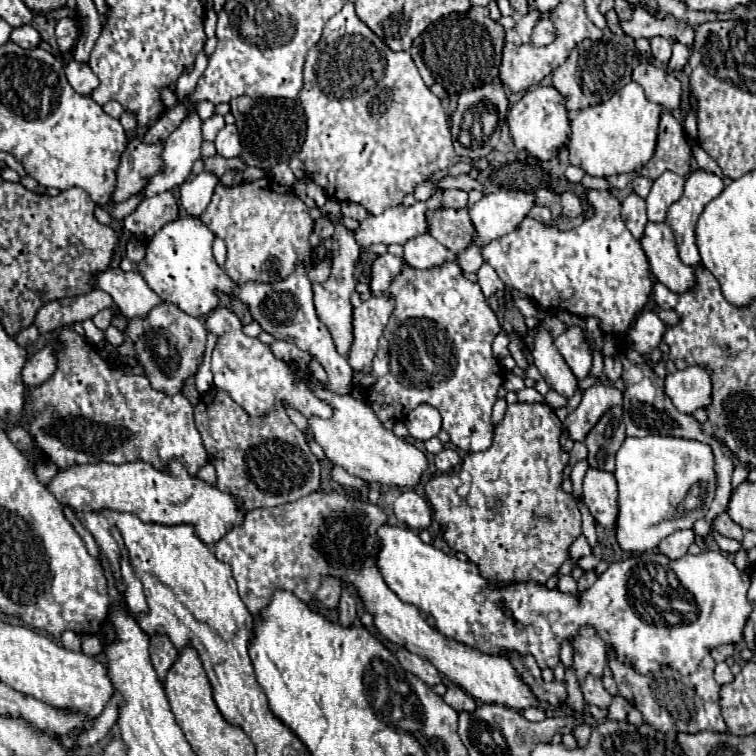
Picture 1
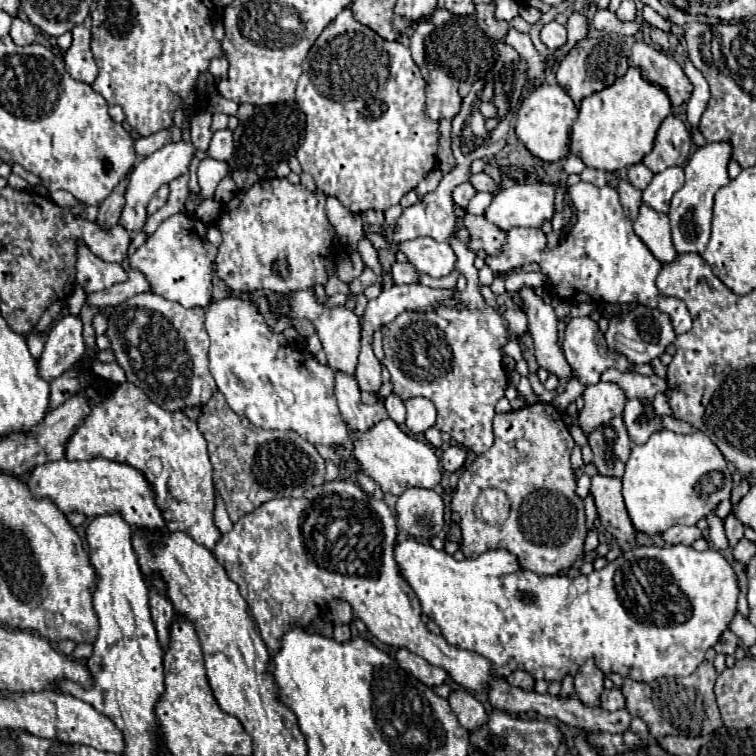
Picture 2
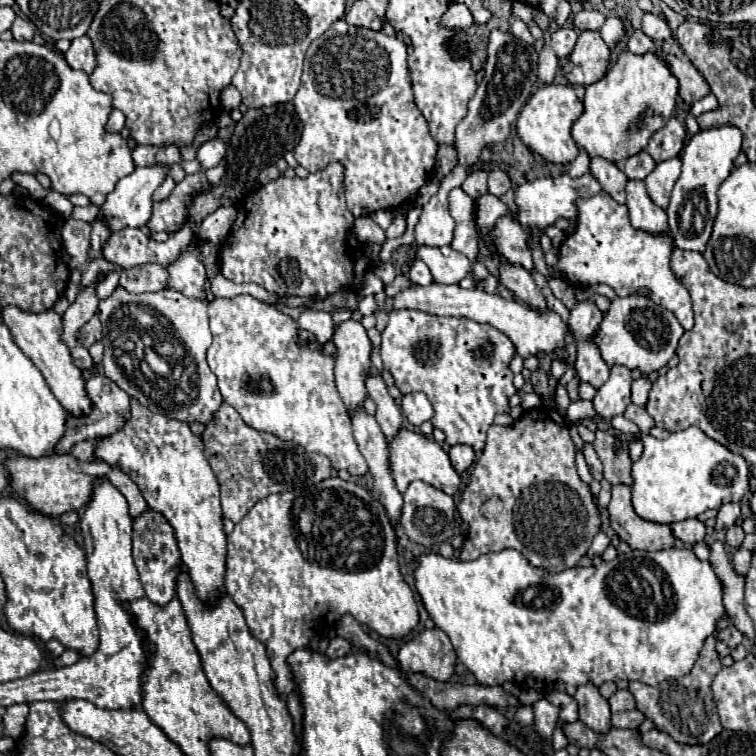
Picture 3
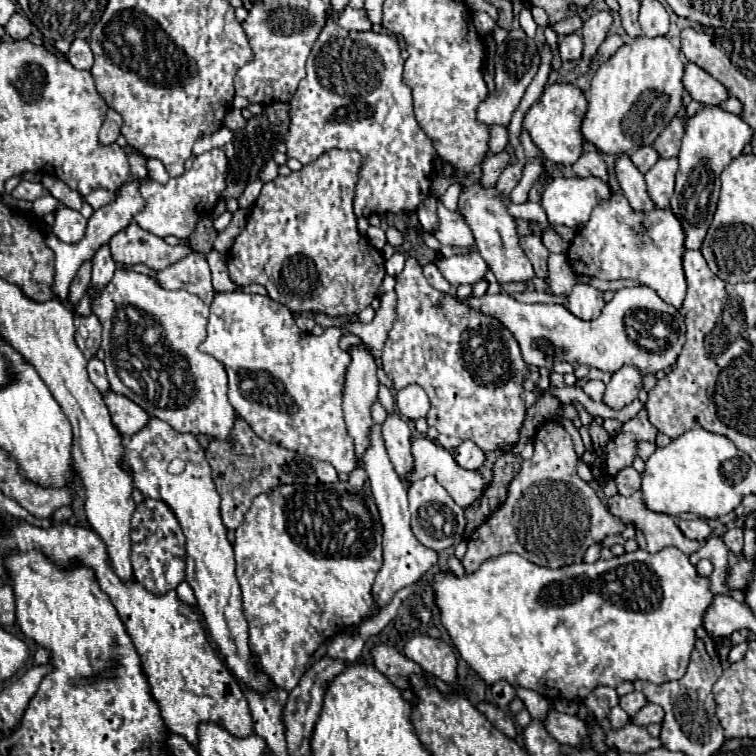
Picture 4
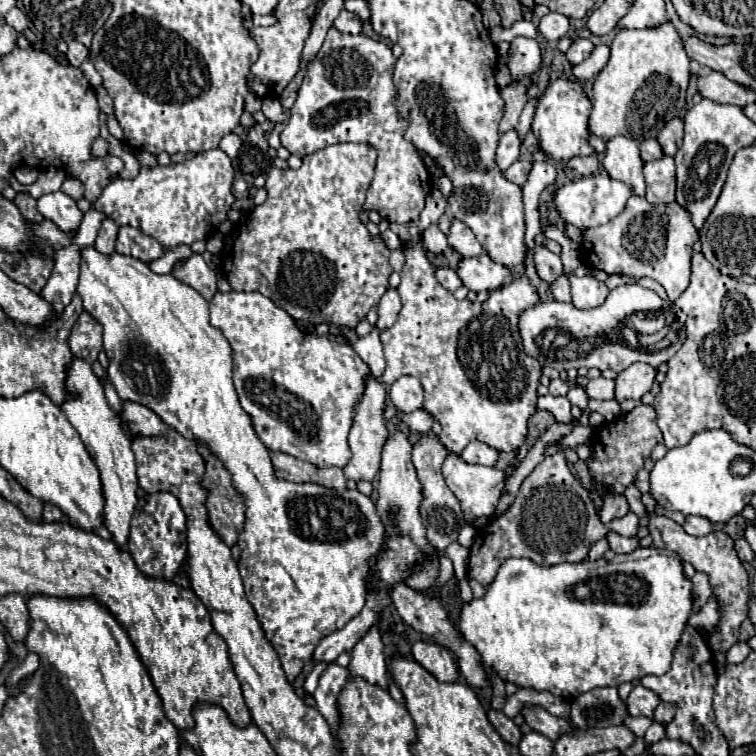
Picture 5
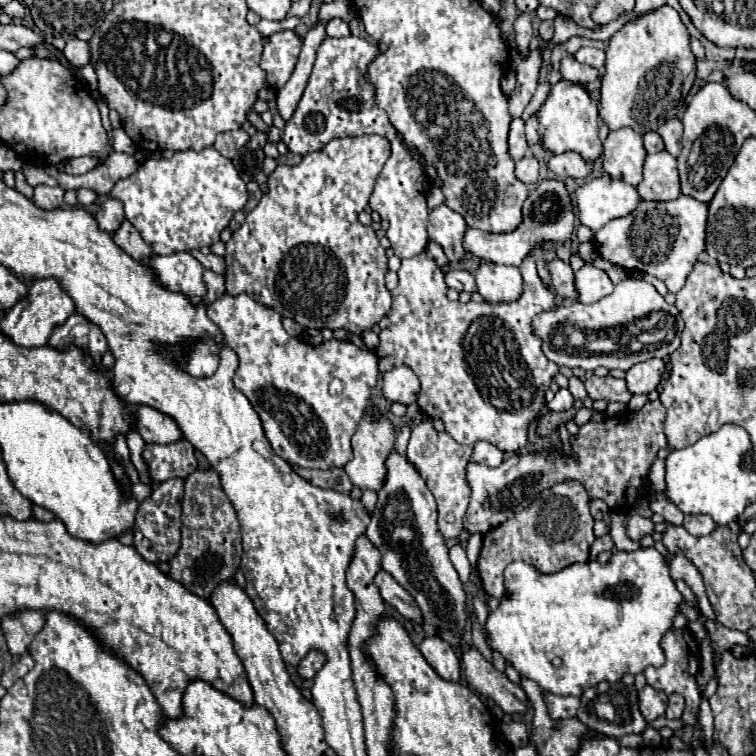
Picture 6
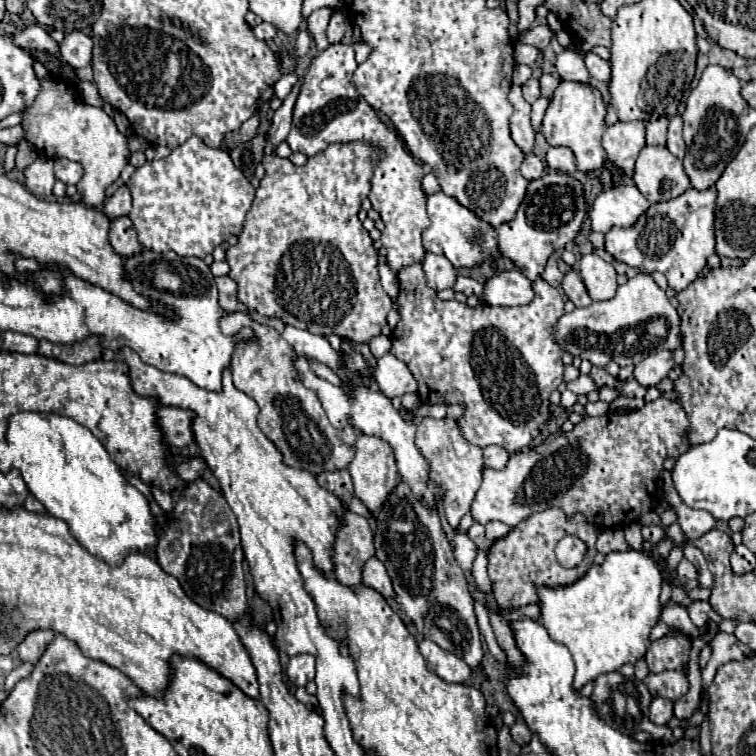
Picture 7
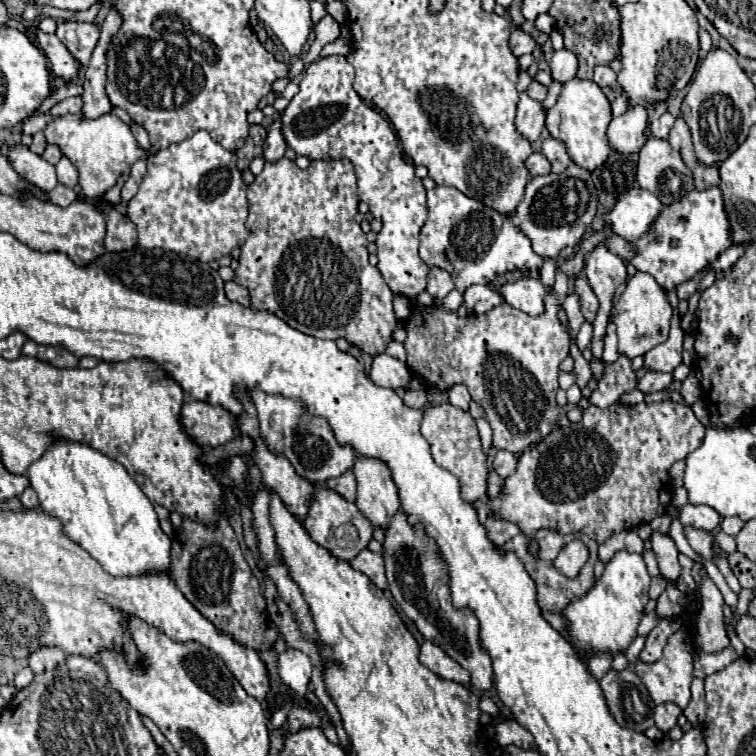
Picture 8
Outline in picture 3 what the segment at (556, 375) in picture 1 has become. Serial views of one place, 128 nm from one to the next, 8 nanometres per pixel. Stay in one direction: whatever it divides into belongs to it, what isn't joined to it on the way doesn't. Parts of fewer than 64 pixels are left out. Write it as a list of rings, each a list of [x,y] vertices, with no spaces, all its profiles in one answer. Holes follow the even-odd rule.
[[[506,264],[500,268],[500,282],[514,292],[516,300],[524,302],[530,308],[548,308],[546,300],[540,292],[540,288],[536,286],[536,282],[532,280],[530,272],[524,270],[522,266],[514,266],[514,264]]]

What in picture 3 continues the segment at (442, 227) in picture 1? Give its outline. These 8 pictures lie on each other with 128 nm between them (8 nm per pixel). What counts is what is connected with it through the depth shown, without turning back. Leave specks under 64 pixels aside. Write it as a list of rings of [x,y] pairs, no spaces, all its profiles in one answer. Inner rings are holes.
[[[502,216],[494,224],[494,248],[498,248],[498,256],[510,264],[518,264],[526,270],[532,270],[532,254],[526,246],[528,232],[520,228],[512,218]]]

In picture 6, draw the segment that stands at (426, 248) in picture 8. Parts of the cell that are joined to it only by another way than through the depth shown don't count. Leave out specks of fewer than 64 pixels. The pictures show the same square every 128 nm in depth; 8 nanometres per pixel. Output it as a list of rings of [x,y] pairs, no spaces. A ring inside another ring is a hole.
[[[442,204],[430,212],[428,236],[430,240],[442,246],[450,262],[458,262],[464,256],[464,248],[462,248],[464,230],[466,230],[464,218],[458,212],[450,210],[448,206]]]

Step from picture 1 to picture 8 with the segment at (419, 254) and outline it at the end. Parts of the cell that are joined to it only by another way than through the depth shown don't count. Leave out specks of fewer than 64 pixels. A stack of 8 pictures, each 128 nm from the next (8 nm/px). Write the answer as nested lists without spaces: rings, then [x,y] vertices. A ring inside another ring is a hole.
[[[524,276],[524,278],[518,278],[516,282],[506,282],[500,286],[498,292],[504,298],[504,302],[508,302],[510,306],[514,306],[530,316],[538,316],[544,312],[546,288],[536,278]]]

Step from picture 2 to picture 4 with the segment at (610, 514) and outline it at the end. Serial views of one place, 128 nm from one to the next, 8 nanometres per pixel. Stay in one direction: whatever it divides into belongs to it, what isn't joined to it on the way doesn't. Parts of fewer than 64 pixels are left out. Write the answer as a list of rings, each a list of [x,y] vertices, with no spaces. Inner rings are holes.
[[[634,492],[632,496],[612,496],[608,500],[608,510],[626,526],[632,524],[636,528],[636,542],[646,552],[660,552],[662,548],[676,546],[684,554],[692,554],[700,548],[696,540],[688,540],[686,536],[682,536],[680,528],[670,516],[648,510],[642,504],[640,492]]]

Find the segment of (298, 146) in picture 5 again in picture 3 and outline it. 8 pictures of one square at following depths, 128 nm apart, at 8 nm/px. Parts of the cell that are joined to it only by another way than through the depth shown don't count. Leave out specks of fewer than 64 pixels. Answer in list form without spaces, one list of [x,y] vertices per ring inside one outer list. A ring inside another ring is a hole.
[[[336,20],[320,38],[316,38],[310,48],[306,50],[306,58],[304,58],[304,72],[302,72],[302,86],[298,88],[296,96],[294,96],[294,108],[296,114],[300,116],[300,120],[304,120],[304,132],[302,138],[294,150],[294,156],[298,160],[300,166],[304,166],[308,172],[318,172],[322,168],[326,168],[332,162],[340,162],[344,166],[344,194],[346,194],[346,204],[350,208],[350,212],[358,218],[358,216],[366,216],[372,214],[376,210],[392,210],[396,206],[402,206],[404,202],[410,202],[416,198],[418,188],[428,182],[432,178],[434,172],[434,162],[436,162],[436,140],[430,136],[428,132],[428,124],[426,118],[418,112],[418,106],[414,102],[414,94],[412,94],[412,84],[410,84],[410,72],[408,72],[408,54],[406,54],[406,44],[396,38],[396,36],[386,36],[382,32],[374,32],[368,28],[358,28],[352,24],[346,24],[346,20]]]

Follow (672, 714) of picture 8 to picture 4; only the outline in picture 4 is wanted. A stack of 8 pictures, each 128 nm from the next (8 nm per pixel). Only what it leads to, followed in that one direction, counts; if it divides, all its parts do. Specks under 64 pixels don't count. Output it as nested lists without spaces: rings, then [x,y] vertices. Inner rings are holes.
[[[636,690],[620,698],[620,708],[622,708],[628,716],[634,716],[644,704],[646,704],[644,694],[642,694],[642,692],[636,692]]]

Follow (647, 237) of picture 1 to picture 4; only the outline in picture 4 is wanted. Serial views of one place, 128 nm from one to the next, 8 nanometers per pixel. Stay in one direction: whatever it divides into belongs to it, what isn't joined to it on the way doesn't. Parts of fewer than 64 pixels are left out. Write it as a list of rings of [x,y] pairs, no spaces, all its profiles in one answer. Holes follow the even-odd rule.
[[[626,154],[618,158],[614,174],[620,182],[622,194],[628,198],[634,212],[652,212],[656,208],[654,202],[650,200],[648,192],[646,192],[644,176],[638,172],[638,168],[632,164],[632,160]]]

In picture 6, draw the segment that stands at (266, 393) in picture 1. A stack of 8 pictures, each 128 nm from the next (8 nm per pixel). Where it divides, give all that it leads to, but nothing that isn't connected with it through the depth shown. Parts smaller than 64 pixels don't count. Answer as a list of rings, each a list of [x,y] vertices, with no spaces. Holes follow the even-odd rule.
[[[224,294],[222,298],[208,304],[208,318],[220,326],[226,344],[240,358],[240,366],[234,376],[234,386],[250,400],[252,408],[258,412],[272,450],[292,466],[296,464],[302,468],[320,470],[344,466],[352,458],[350,438],[364,410],[368,408],[368,398],[378,380],[376,354],[360,350],[352,342],[328,340],[320,346],[312,346],[306,340],[290,336],[282,326],[282,316],[272,308],[258,304],[250,294]],[[334,378],[340,378],[344,384],[344,390],[336,396],[328,392],[328,384]]]

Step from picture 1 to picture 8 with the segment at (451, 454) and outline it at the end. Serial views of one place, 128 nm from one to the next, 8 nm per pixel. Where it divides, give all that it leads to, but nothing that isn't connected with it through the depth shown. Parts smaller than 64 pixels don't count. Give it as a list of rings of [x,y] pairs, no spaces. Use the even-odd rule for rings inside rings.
[[[498,450],[494,460],[492,460],[492,468],[498,472],[500,478],[506,478],[516,470],[516,456],[512,452]]]

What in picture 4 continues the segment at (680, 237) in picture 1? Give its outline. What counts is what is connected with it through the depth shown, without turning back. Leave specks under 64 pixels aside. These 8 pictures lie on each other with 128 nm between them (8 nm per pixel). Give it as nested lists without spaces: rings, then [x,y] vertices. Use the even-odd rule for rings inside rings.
[[[706,106],[696,116],[688,118],[686,134],[682,138],[678,154],[680,168],[676,174],[676,192],[670,200],[670,210],[674,212],[674,216],[678,216],[684,228],[686,248],[700,250],[718,206],[720,174],[734,158],[742,154],[742,148],[750,142],[750,138],[750,126],[740,116],[724,112],[718,106]]]

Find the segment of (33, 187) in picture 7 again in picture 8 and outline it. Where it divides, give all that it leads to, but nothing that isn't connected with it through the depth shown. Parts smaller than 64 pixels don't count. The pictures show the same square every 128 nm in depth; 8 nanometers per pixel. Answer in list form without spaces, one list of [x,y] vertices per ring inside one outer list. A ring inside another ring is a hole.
[[[4,146],[2,152],[8,156],[14,170],[28,184],[34,184],[42,192],[50,192],[58,184],[54,166],[50,162],[46,162],[42,156],[36,156],[34,152],[30,152],[26,146],[16,146],[16,148]]]

